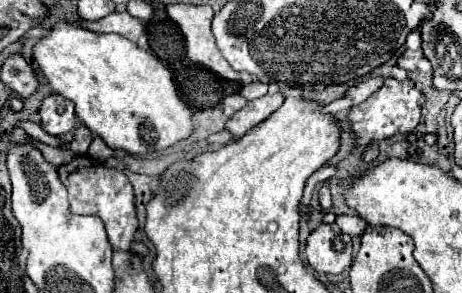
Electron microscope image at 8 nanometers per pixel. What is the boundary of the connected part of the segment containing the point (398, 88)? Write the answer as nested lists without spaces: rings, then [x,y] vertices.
[[[386,78],[384,84],[362,104],[350,108],[348,112],[348,122],[350,122],[350,130],[354,134],[354,146],[356,148],[366,148],[372,142],[390,138],[394,134],[408,134],[414,132],[414,128],[420,124],[422,120],[422,92],[416,88],[416,84],[412,80],[396,80],[396,78]]]

